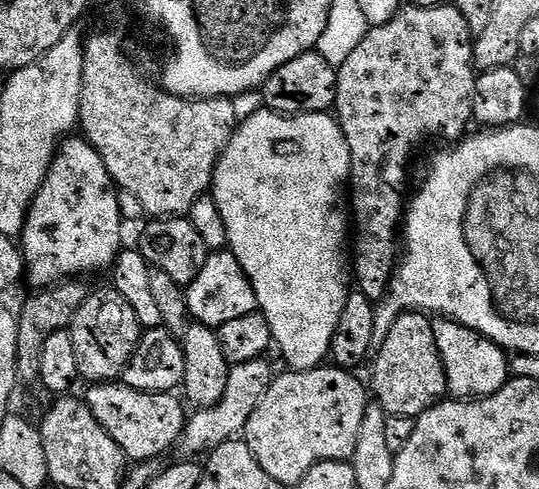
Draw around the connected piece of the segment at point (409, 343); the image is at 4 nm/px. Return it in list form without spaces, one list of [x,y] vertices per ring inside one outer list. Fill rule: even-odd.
[[[422,312],[399,315],[388,326],[394,332],[394,358],[386,358],[386,354],[379,350],[376,354],[376,374],[383,386],[380,402],[391,415],[417,419],[418,415],[447,397],[448,371],[438,339],[434,337],[434,326],[429,322],[431,319]],[[386,362],[394,362],[394,374],[386,374]]]

